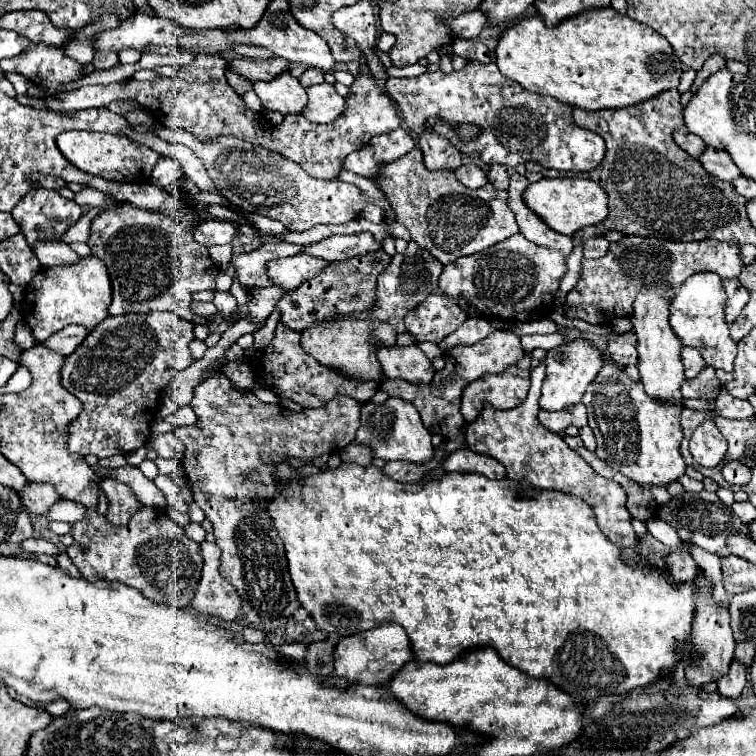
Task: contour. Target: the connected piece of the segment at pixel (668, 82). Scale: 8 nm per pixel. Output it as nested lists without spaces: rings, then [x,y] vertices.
[[[611,7],[581,13],[577,17],[563,21],[563,25],[551,29],[545,27],[539,15],[527,17],[517,25],[509,27],[501,35],[495,57],[499,71],[503,71],[505,77],[523,85],[527,91],[551,95],[557,101],[563,101],[585,111],[621,109],[649,101],[651,97],[657,97],[667,89],[677,89],[683,73],[683,63],[675,57],[665,37],[655,33],[651,27],[629,19],[627,15],[615,13]]]

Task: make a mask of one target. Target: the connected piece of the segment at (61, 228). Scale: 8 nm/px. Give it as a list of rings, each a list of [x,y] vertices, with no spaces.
[[[33,189],[15,205],[11,215],[15,223],[21,227],[21,233],[25,235],[29,247],[35,249],[39,241],[61,241],[61,235],[81,219],[83,211],[85,209],[81,205],[69,199],[63,199],[59,193],[51,189]]]

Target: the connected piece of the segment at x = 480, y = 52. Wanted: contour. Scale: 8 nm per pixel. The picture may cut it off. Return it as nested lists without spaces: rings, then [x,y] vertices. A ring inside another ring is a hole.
[[[455,39],[453,43],[453,53],[467,59],[467,61],[479,61],[479,63],[489,63],[489,49],[477,41],[477,39]]]

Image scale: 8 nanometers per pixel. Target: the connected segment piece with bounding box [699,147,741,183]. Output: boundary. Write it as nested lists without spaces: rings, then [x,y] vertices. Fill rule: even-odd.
[[[707,147],[699,161],[707,169],[707,173],[711,173],[713,177],[719,177],[719,181],[733,183],[737,177],[741,177],[739,167],[731,161],[727,151],[719,151],[719,149]]]

